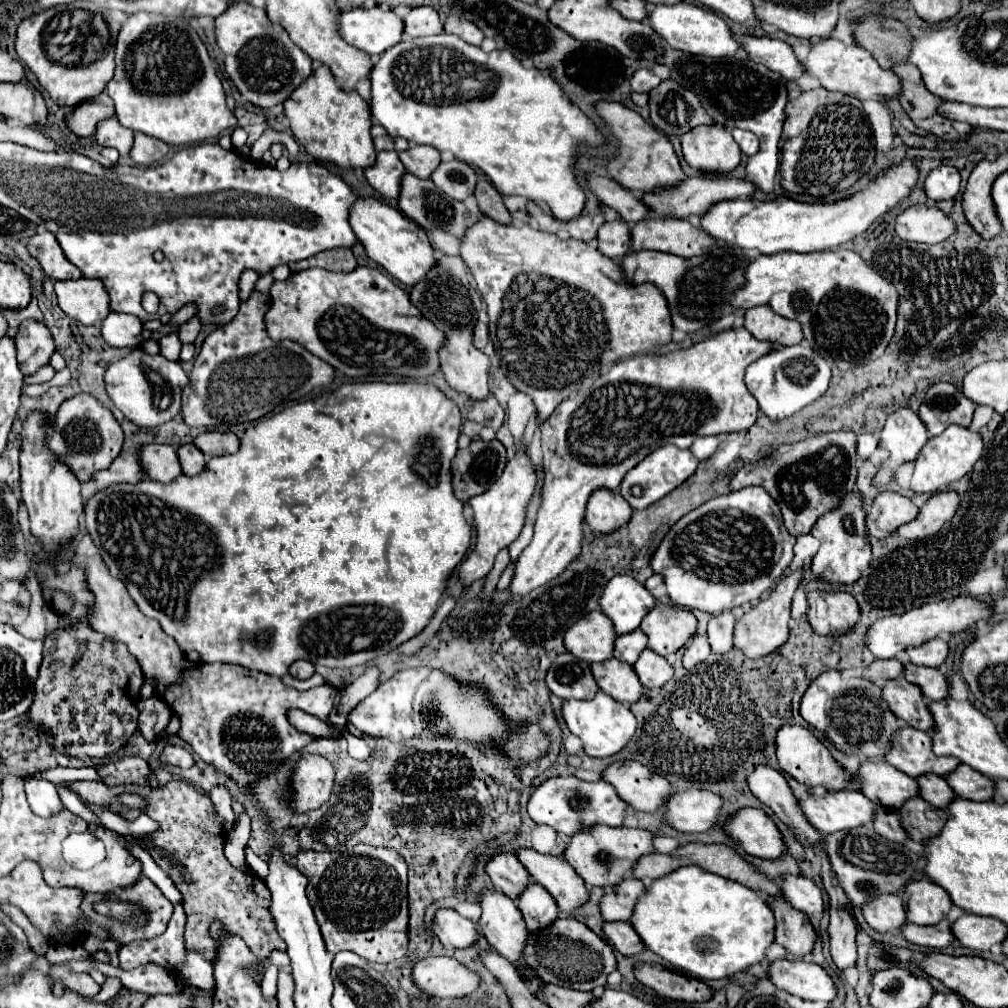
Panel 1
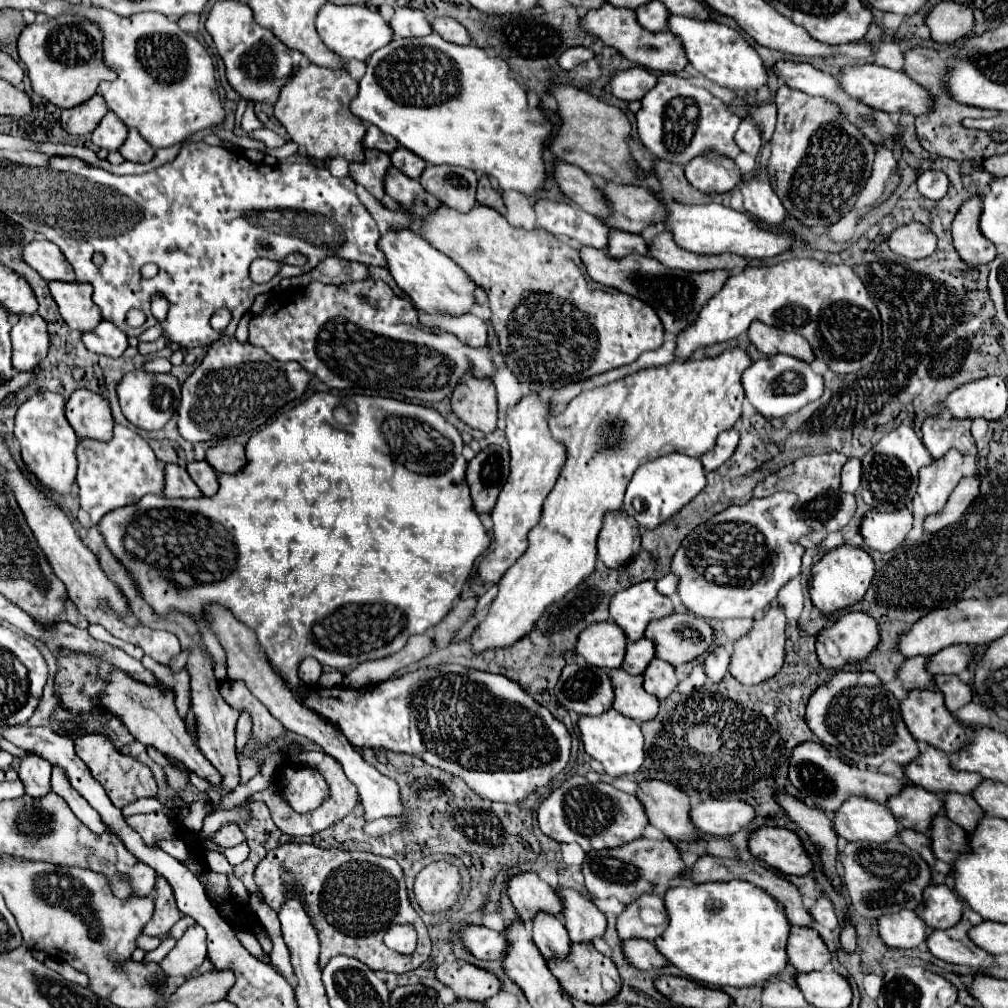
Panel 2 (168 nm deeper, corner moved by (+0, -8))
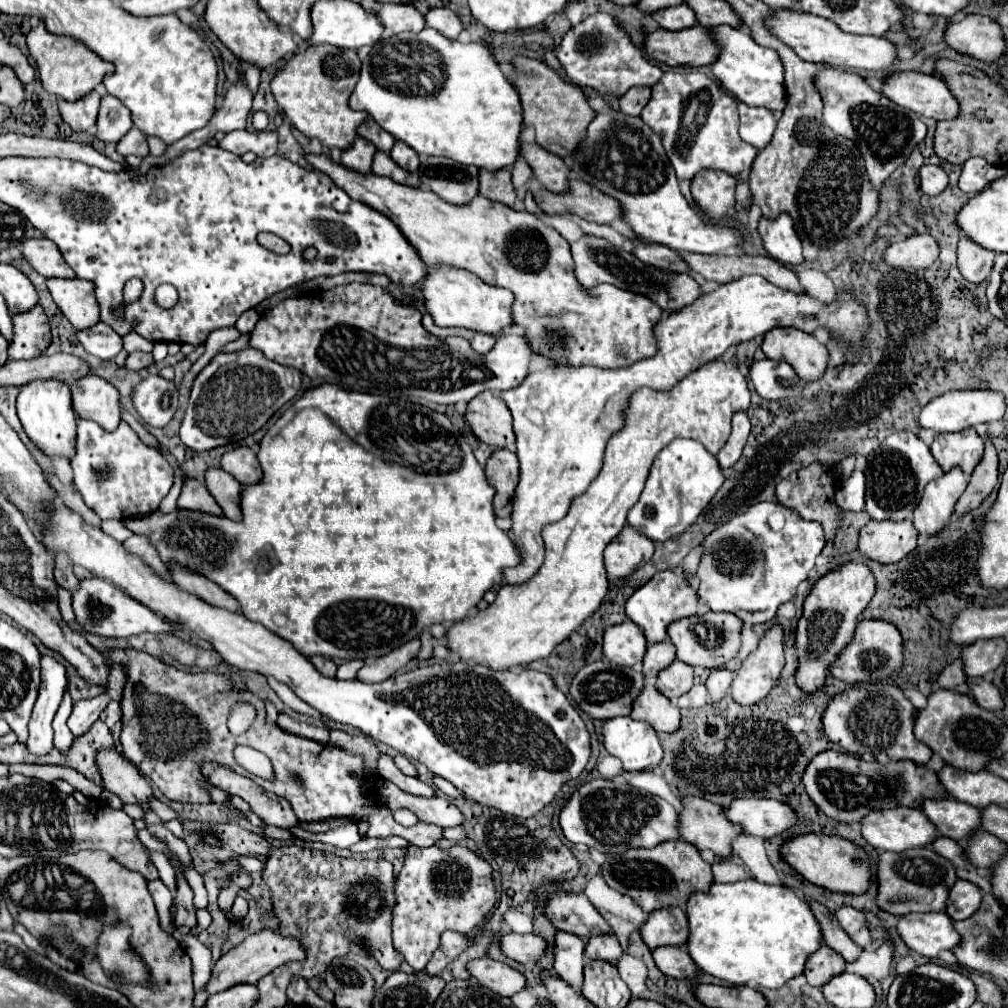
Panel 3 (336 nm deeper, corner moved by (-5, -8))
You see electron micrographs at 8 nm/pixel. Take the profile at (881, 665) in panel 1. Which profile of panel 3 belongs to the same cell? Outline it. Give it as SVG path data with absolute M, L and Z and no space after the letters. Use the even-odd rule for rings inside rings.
M958 659L952 663L952 667L948 667L946 671L942 671L942 675L938 677L938 683L946 689L958 691L958 693L968 693L968 675L964 671L964 663Z

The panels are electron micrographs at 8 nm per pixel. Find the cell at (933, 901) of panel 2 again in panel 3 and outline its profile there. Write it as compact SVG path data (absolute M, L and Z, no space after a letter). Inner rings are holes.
M958 879L958 883L954 883L954 887L950 889L950 903L948 903L946 913L954 921L968 919L978 911L980 901L982 901L982 893L978 885Z

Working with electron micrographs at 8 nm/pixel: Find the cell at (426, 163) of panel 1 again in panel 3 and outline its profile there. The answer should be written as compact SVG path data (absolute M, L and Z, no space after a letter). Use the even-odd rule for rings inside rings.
M396 141L396 143L394 143L394 147L392 147L392 151L390 151L390 157L392 157L400 167L404 167L406 171L416 171L418 165L420 165L420 159L418 159L416 151L414 151L412 147L408 147L406 143L402 143L402 141Z

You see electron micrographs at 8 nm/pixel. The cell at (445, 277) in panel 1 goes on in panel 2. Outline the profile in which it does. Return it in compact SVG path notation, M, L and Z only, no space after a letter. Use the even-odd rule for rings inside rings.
M467 373L451 395L453 413L467 425L493 433L497 427L497 391L489 377Z

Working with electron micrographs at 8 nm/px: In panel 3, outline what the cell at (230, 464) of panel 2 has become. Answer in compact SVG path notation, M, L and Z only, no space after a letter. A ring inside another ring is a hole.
M236 447L222 457L222 469L242 485L254 485L262 479L262 467L250 447Z

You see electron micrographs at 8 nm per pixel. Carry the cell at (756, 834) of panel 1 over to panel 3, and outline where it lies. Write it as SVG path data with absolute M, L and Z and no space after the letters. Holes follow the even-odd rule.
M814 833L798 835L786 841L780 853L804 879L808 879L818 887L824 887L836 893L852 893L852 895L862 895L870 889L872 869L870 869L868 853L844 837L814 835Z

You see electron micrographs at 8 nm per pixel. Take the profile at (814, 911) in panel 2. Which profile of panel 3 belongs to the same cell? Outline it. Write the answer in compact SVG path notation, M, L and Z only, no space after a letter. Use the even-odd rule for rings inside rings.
M848 905L836 909L834 915L840 919L840 923L842 923L842 927L844 927L844 931L846 931L848 935L858 933L858 931L866 925L864 913L862 913L862 911L856 911L854 907L848 907Z

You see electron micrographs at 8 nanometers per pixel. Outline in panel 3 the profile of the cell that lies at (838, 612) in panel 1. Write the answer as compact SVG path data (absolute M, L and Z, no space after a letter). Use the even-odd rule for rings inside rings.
M862 619L856 627L856 637L854 641L838 655L836 663L832 663L830 673L850 685L860 685L860 683L880 683L888 681L894 677L904 663L904 643L900 631L886 621L880 619Z

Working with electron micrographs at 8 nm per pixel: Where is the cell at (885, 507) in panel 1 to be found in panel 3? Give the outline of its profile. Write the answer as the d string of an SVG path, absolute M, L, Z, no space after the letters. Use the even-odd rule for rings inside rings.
M868 521L860 529L858 551L868 559L890 565L904 559L916 547L918 533L912 521Z

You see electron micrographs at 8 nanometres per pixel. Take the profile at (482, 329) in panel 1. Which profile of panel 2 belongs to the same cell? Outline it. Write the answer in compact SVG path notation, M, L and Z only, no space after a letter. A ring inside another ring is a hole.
M419 311L419 321L423 325L435 325L441 327L461 339L461 343L481 349L487 345L487 323L473 315L461 315L461 317L433 317Z

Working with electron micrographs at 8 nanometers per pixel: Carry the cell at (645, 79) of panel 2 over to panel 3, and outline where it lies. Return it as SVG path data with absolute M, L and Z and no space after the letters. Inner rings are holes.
M608 13L588 15L584 21L572 25L556 53L566 75L578 85L590 85L602 93L614 91L624 95L636 85L656 85L662 77L662 69L644 57L642 49L636 47L628 31Z

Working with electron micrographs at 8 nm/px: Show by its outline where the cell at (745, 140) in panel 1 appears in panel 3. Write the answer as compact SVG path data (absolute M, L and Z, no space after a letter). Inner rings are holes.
M738 101L740 113L740 135L746 143L762 149L770 143L778 119L768 109L750 109L742 101Z

